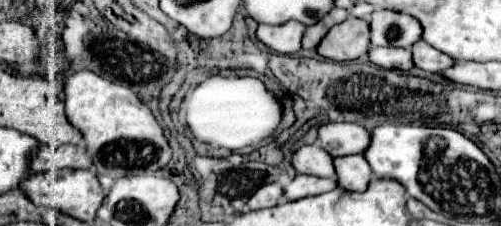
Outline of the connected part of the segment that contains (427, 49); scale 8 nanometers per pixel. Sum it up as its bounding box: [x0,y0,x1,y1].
[412,40,456,74]

